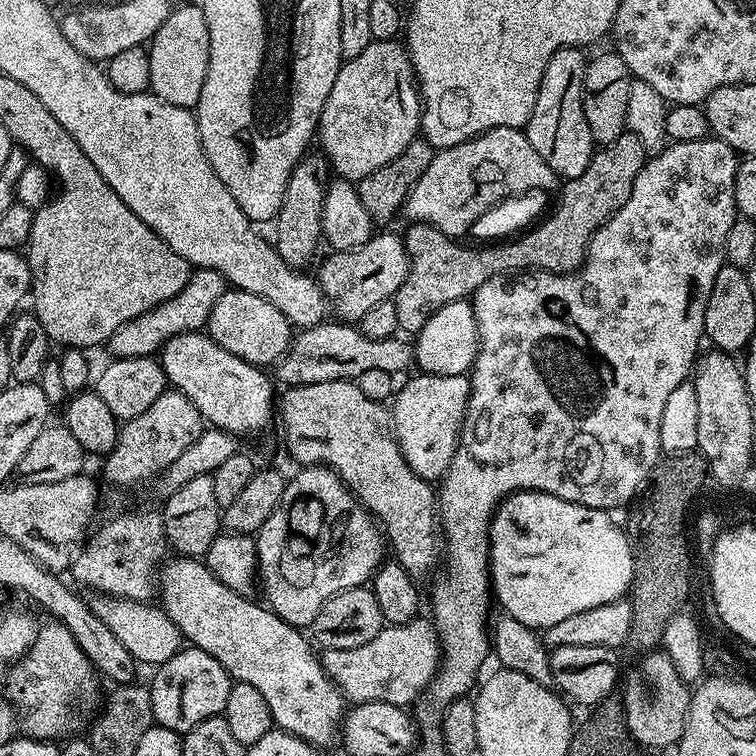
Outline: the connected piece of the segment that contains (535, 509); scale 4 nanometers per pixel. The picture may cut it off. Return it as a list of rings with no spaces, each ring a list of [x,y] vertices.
[[[513,492],[506,496],[488,530],[490,588],[495,599],[500,599],[501,609],[522,626],[543,630],[570,618],[570,614],[625,599],[632,586],[634,548],[629,533],[627,536],[608,516],[603,508],[587,508],[545,492]]]

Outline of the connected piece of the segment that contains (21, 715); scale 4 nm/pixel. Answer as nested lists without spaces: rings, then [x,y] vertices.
[[[47,623],[37,627],[36,641],[9,667],[6,696],[21,737],[56,742],[67,737],[75,724],[82,723],[87,712],[97,711],[102,692],[100,696],[98,673],[82,654],[82,646],[74,642],[74,634],[62,623]]]

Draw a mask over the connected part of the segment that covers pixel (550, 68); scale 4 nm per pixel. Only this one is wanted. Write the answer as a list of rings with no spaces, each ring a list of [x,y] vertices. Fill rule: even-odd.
[[[560,48],[546,62],[546,74],[526,125],[530,146],[542,154],[542,162],[565,181],[573,180],[592,160],[594,141],[584,113],[584,68],[589,57],[578,48]]]

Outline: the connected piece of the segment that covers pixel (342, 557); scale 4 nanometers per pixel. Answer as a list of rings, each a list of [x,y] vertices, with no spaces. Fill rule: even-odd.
[[[304,466],[299,471],[293,480],[291,477],[285,483],[282,502],[274,506],[274,514],[266,518],[254,539],[258,588],[264,591],[263,603],[288,624],[304,630],[318,618],[318,610],[330,598],[371,581],[385,559],[386,541],[372,513],[349,492],[348,485],[331,468]]]

